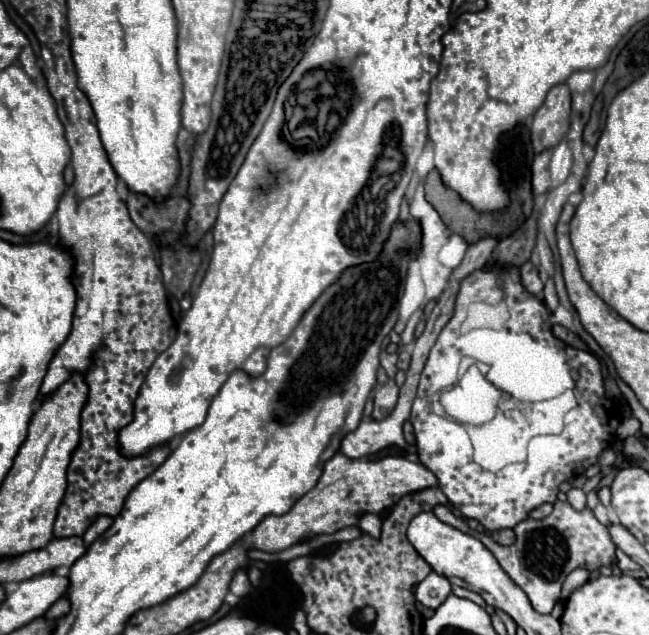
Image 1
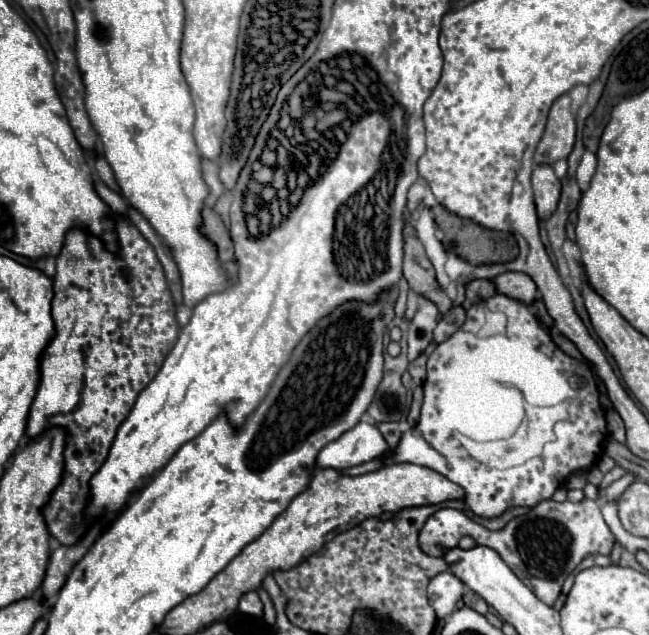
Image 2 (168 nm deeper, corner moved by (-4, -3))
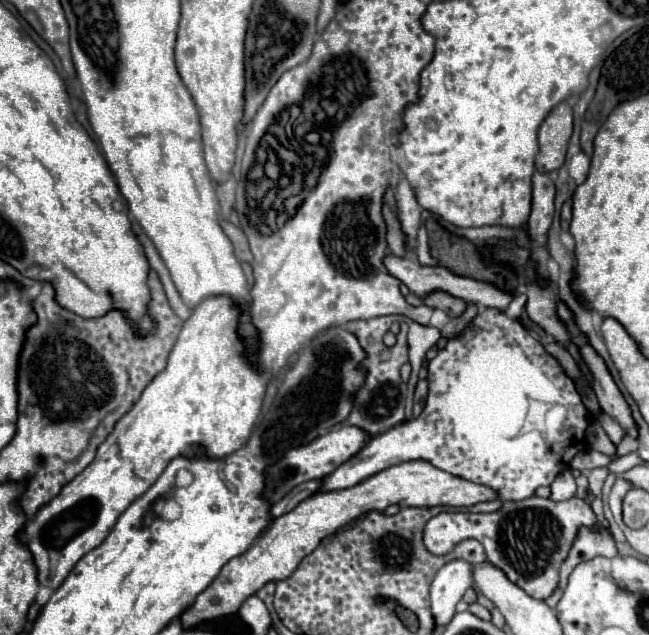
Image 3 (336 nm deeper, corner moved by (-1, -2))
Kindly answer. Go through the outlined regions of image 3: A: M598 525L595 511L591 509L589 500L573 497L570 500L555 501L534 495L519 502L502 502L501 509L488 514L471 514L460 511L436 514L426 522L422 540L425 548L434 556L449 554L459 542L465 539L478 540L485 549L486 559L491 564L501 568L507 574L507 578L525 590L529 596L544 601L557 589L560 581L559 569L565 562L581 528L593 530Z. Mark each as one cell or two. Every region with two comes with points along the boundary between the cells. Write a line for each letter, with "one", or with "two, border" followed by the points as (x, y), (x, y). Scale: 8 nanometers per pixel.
A: one

